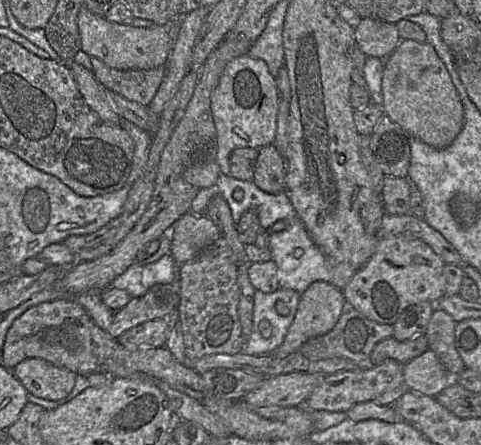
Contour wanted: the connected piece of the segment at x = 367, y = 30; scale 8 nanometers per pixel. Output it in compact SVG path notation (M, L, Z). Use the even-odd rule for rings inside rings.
M369 17L361 19L354 36L356 46L367 57L387 58L401 41L396 24Z

